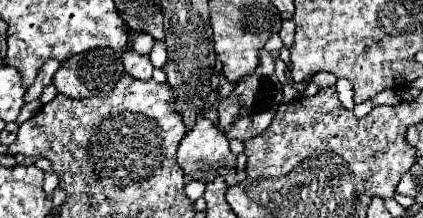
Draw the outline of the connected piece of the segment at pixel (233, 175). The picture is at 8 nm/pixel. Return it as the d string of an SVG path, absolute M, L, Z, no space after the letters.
M221 168L221 172L219 172L219 174L225 178L225 182L227 182L229 186L235 186L235 184L239 184L239 182L243 182L243 180L247 178L245 170L241 170L241 168L231 168L231 170Z

